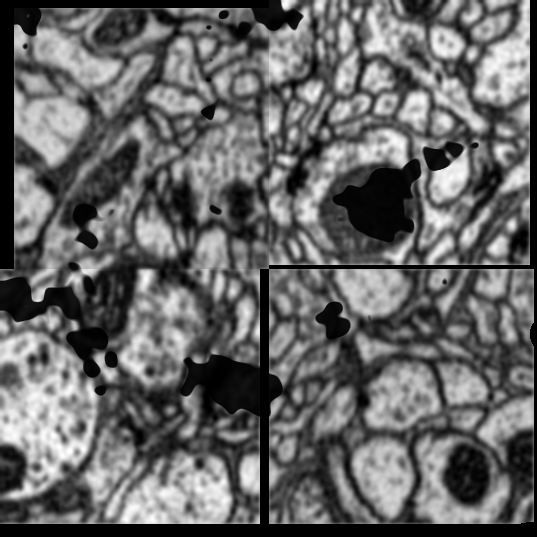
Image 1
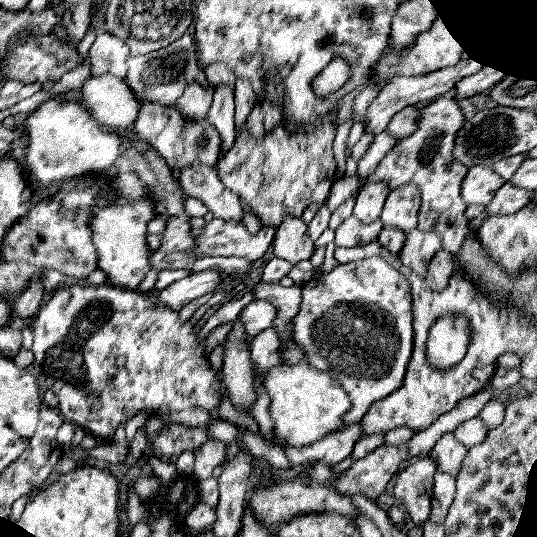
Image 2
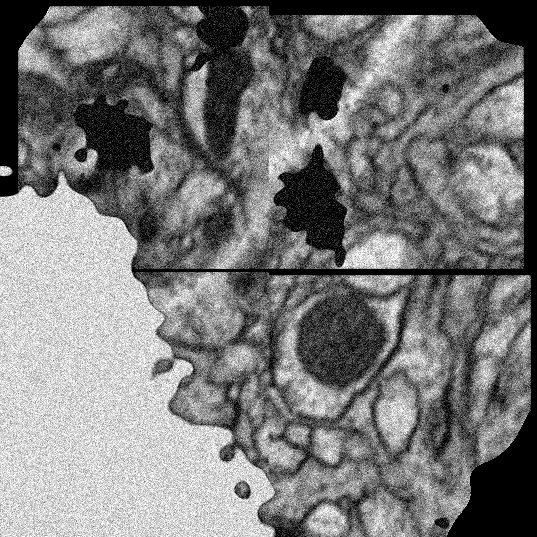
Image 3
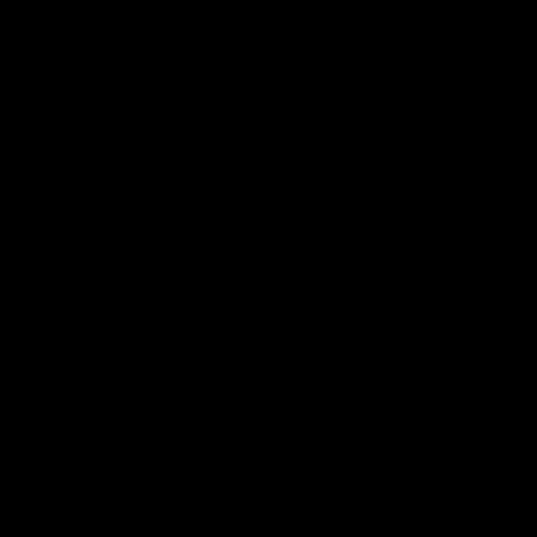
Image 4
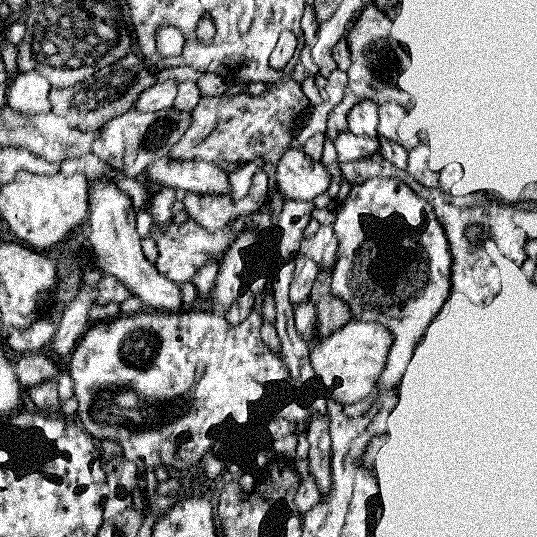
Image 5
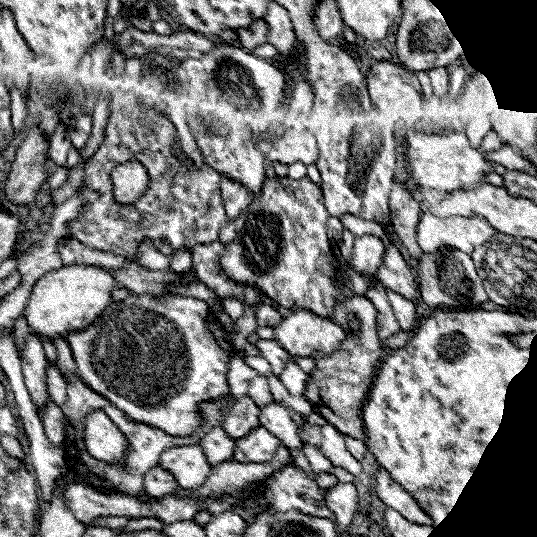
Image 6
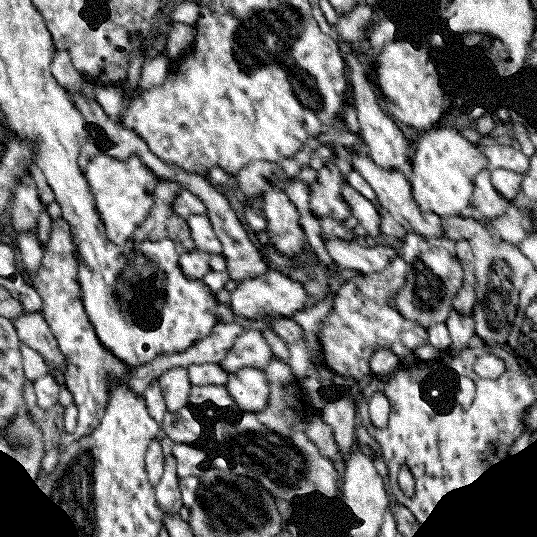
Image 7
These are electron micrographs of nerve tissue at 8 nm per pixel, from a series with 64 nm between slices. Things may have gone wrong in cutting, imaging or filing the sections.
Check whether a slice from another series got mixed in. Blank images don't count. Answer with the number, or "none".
none

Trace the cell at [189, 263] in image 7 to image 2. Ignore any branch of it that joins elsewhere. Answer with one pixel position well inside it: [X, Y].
[287, 298]

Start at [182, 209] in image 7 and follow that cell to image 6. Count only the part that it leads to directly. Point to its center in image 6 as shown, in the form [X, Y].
[181, 260]

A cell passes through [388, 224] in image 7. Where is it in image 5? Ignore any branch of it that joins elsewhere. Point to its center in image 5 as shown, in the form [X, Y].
[144, 220]

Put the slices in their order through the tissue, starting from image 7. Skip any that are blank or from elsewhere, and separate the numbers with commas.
7, 5, 2, 3, 1, 6

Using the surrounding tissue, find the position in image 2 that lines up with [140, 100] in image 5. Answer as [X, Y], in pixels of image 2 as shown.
[189, 86]

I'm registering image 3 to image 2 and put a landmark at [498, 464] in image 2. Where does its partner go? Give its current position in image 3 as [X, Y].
[522, 385]

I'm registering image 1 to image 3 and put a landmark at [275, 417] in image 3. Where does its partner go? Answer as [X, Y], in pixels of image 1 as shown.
[354, 109]

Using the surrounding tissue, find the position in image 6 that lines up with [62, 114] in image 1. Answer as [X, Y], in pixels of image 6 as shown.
[424, 180]

